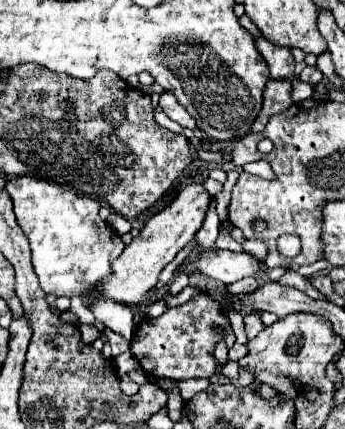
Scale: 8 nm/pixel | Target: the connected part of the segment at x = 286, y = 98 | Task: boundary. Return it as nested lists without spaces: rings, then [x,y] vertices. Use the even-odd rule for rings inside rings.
[[[268,80],[264,88],[264,104],[262,110],[252,124],[252,132],[258,134],[270,120],[270,116],[284,112],[286,108],[292,106],[292,84],[290,80]]]

